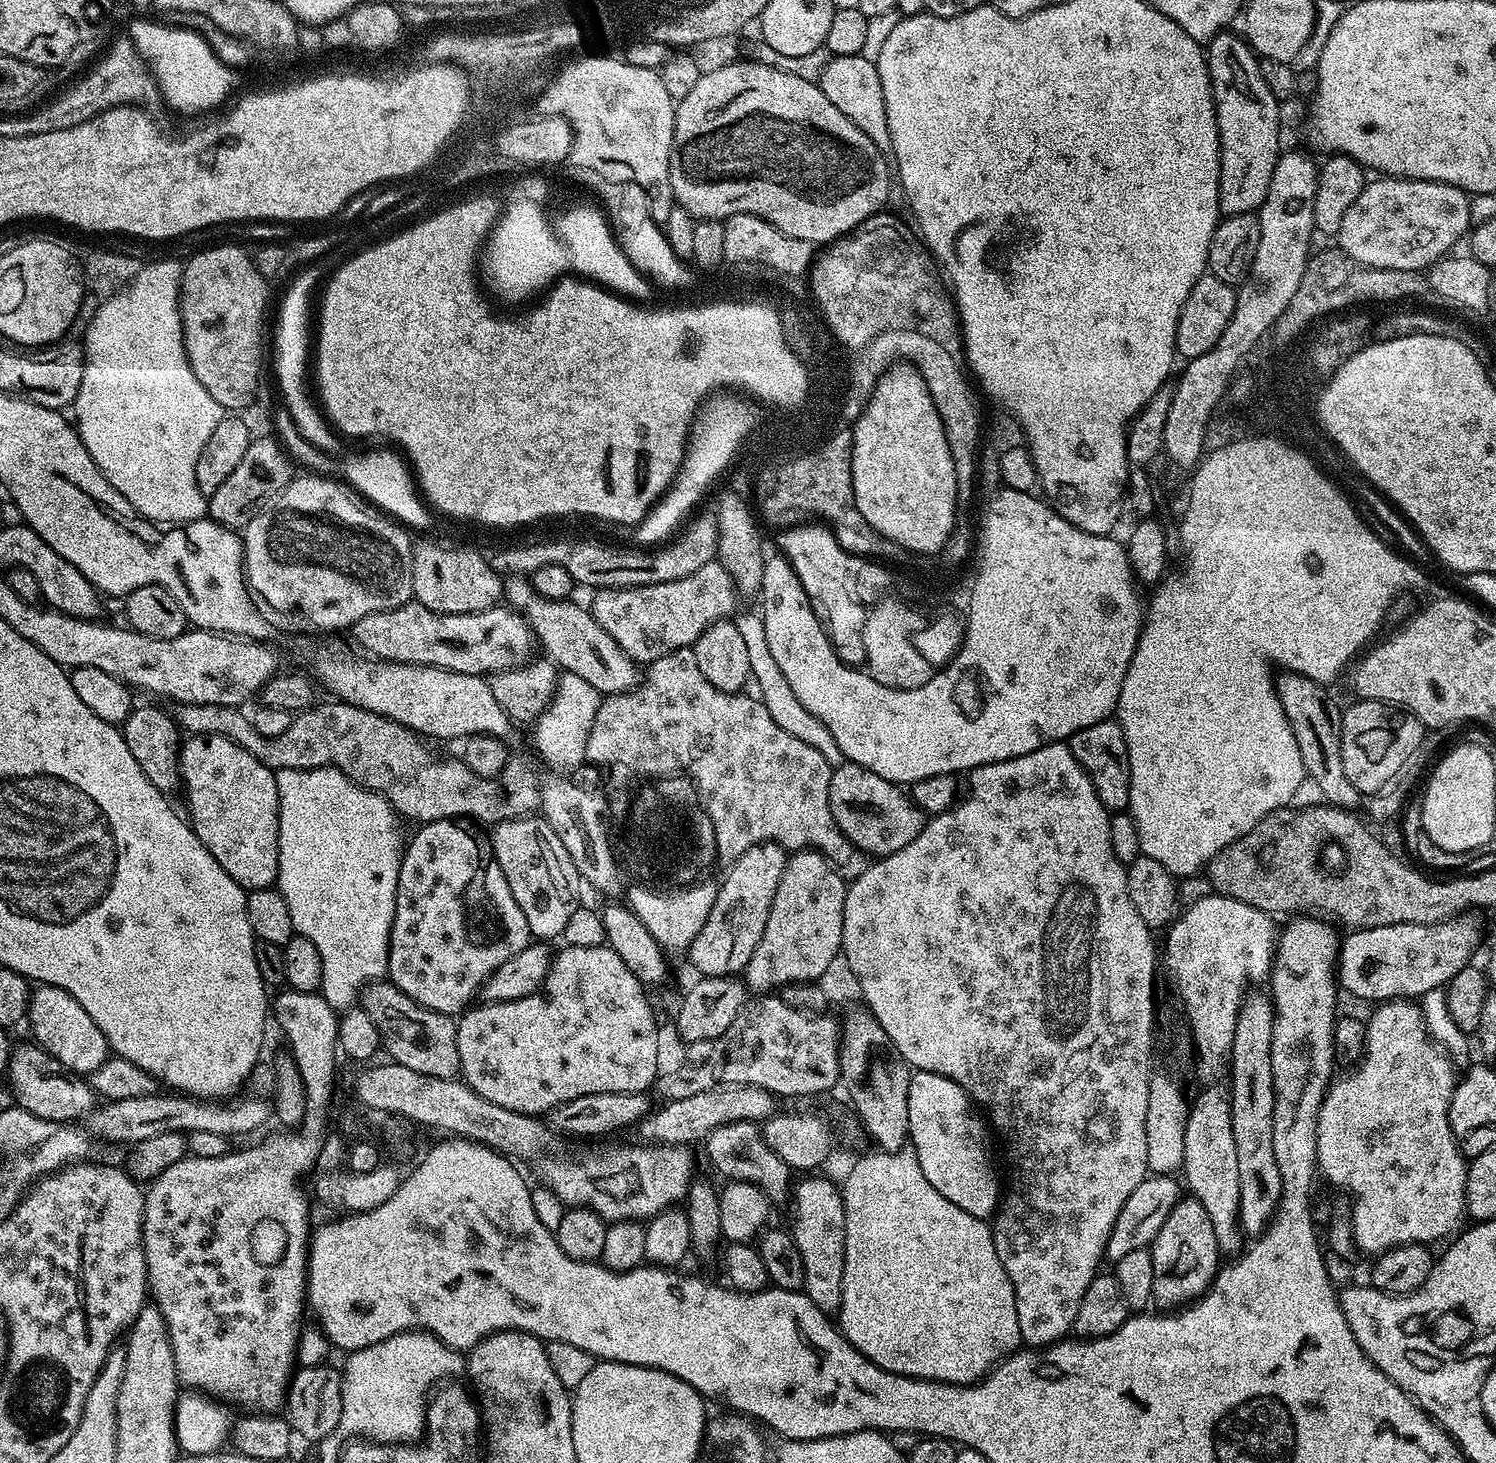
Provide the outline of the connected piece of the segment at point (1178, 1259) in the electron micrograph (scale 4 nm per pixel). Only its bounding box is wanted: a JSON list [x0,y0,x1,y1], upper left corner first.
[1150,1194,1222,1310]

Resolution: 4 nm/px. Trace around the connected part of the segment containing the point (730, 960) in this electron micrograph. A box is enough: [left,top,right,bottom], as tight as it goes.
[686,844,786,976]

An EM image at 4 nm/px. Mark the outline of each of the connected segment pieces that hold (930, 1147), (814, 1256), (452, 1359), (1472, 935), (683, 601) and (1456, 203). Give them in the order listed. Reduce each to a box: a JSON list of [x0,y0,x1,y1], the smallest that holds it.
[[908,1072,1002,1220],[790,1174,846,1314],[339,1330,462,1444],[1337,914,1480,1002],[590,559,737,666],[1338,178,1472,272]]

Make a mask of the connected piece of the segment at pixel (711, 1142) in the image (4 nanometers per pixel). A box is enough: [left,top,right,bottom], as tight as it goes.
[704,1121,794,1202]

